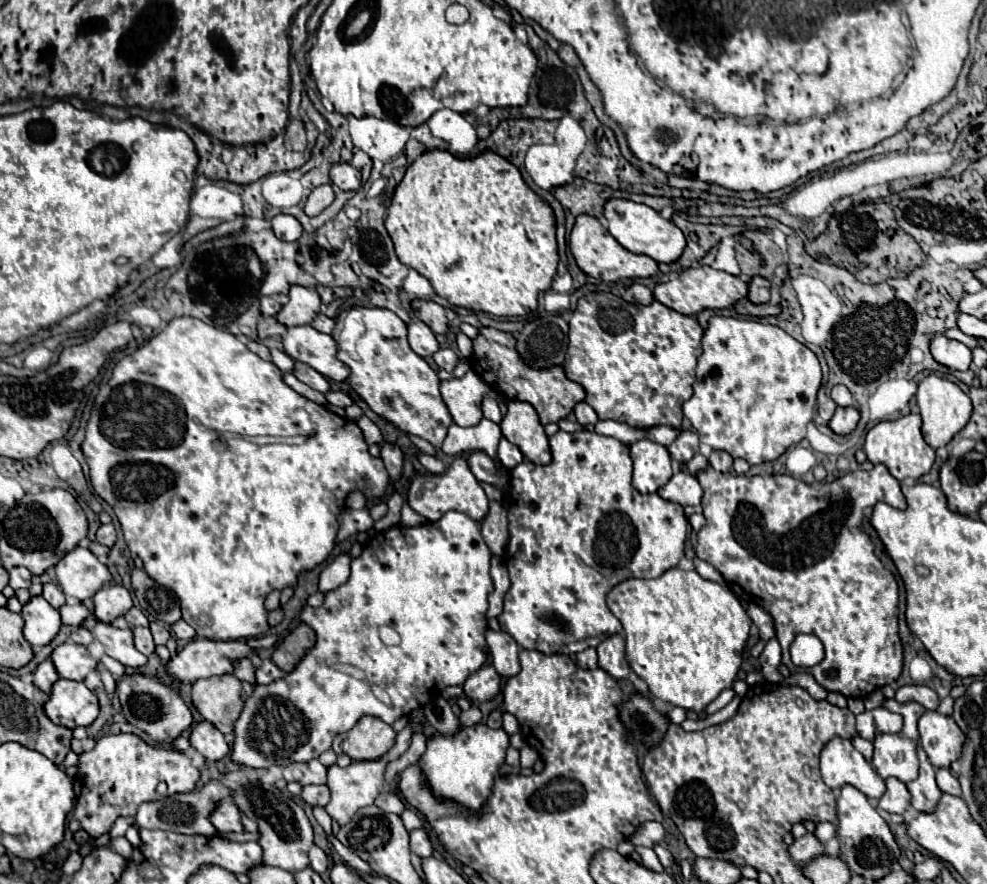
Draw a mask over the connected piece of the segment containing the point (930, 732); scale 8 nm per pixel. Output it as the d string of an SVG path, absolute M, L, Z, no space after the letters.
M933 710L919 720L919 742L935 768L949 768L961 756L965 732L951 716Z

